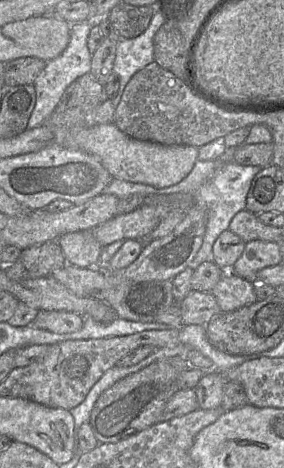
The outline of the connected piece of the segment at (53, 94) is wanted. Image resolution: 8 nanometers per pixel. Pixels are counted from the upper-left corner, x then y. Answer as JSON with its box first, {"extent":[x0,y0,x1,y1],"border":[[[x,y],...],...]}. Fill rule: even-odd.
{"extent":[27,21,94,129],"border":[[[83,21],[71,24],[70,40],[66,49],[57,58],[46,62],[44,69],[34,82],[36,92],[35,107],[30,116],[27,129],[34,129],[43,125],[57,108],[62,95],[68,86],[77,78],[91,71],[93,54],[88,48],[88,36],[94,21]]]}

